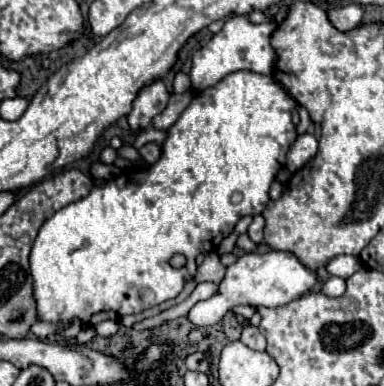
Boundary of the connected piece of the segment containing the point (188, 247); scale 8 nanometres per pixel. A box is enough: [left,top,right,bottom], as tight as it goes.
[31,72,297,326]

